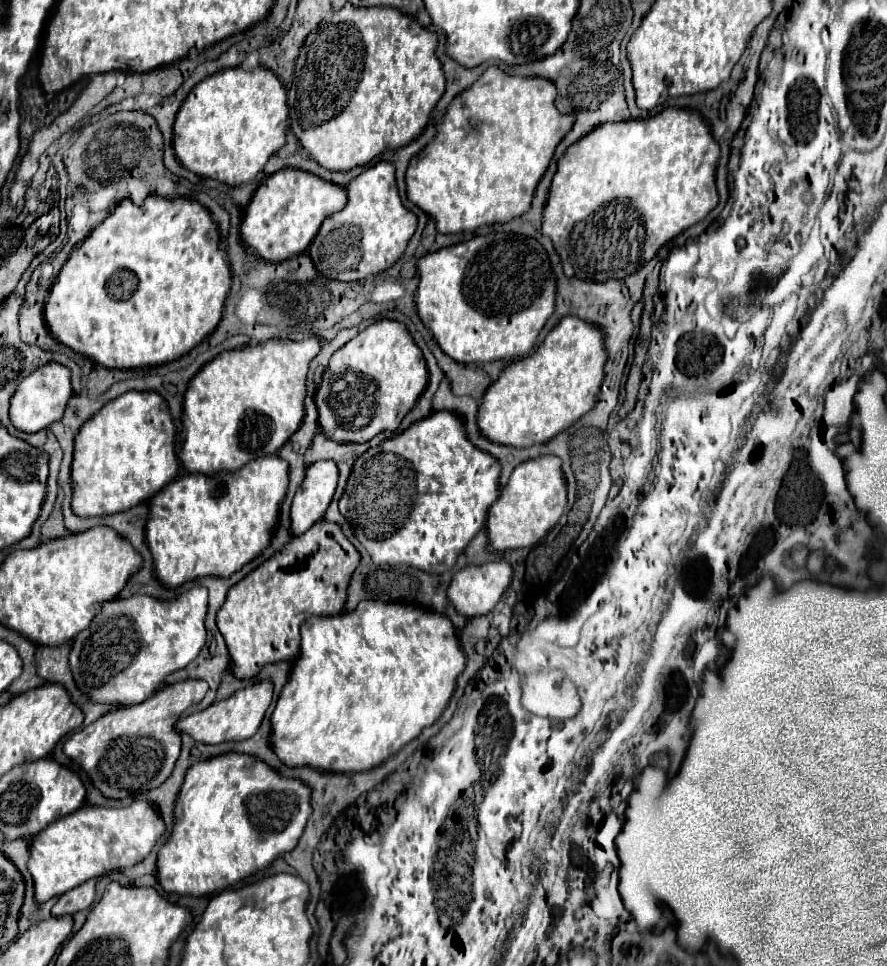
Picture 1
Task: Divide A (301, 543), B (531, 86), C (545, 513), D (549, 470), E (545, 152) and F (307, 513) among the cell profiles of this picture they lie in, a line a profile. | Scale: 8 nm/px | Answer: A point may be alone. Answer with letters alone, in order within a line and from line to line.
A
B E
C D
F

